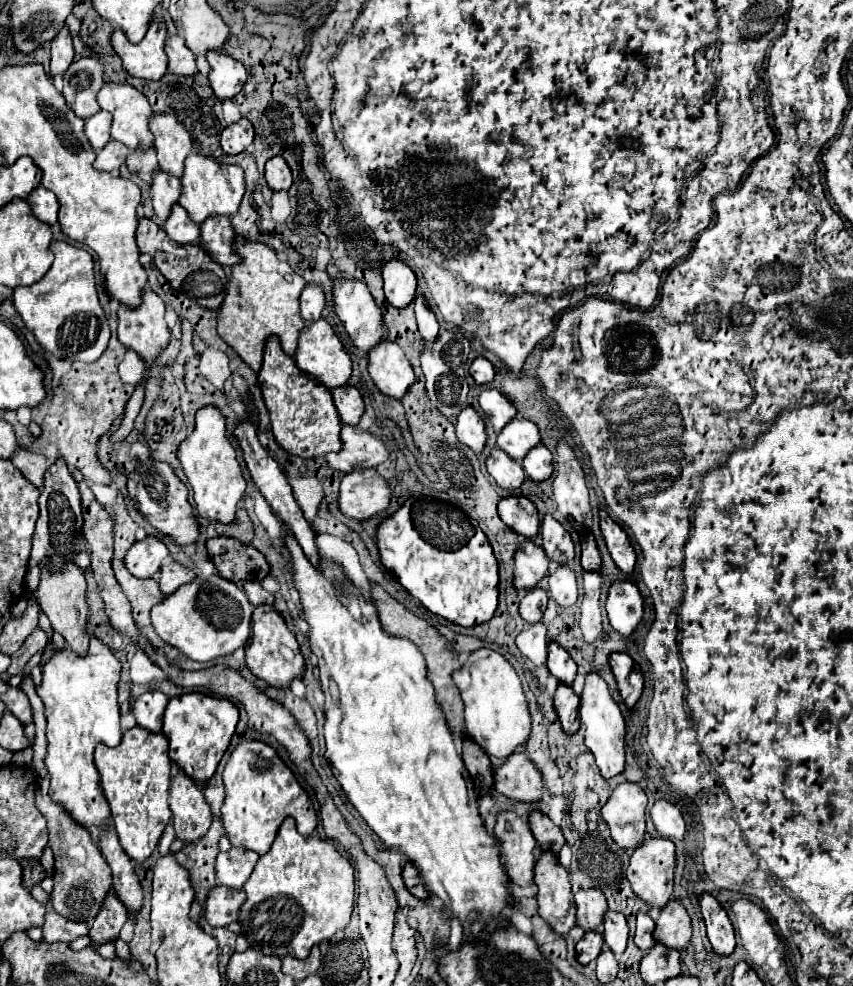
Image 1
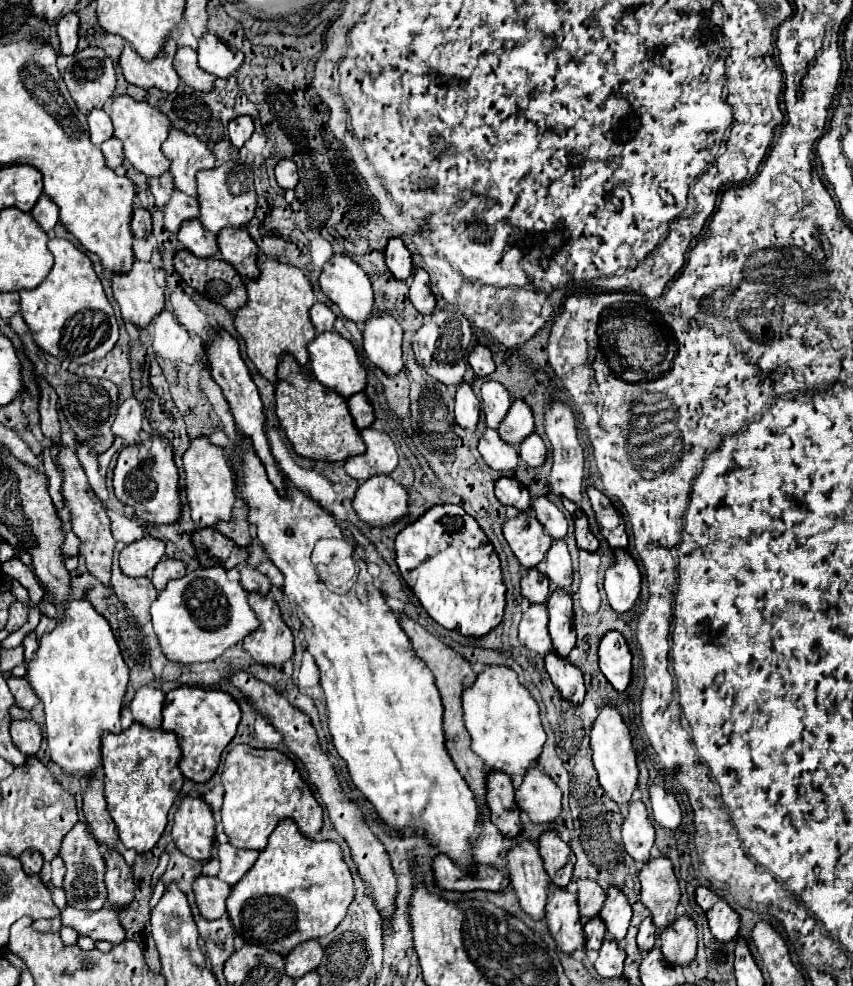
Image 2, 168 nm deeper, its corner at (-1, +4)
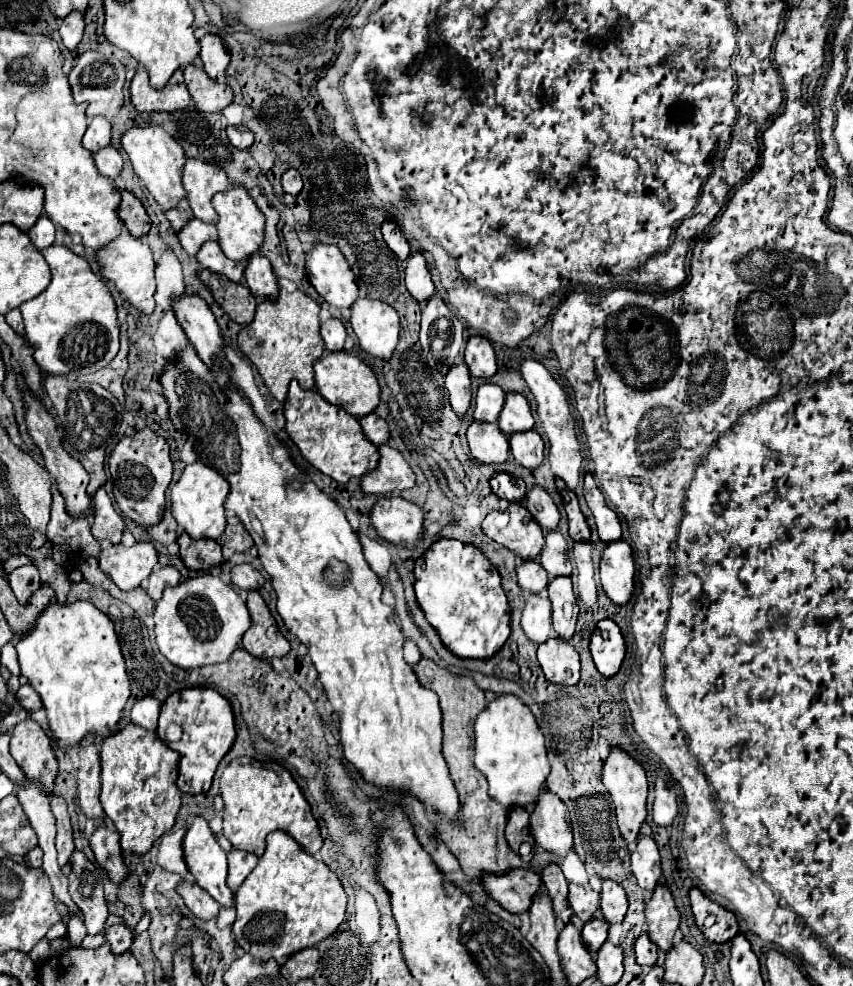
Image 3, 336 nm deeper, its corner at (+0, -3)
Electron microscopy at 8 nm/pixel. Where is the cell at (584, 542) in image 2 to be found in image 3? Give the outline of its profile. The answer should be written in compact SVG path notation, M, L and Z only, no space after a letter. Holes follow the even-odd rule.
M565 489L563 491L563 497L565 497L565 511L567 511L567 517L569 517L569 535L571 539L589 539L589 525L585 521L585 515L581 513L579 509L579 503L577 503L577 497L571 489Z

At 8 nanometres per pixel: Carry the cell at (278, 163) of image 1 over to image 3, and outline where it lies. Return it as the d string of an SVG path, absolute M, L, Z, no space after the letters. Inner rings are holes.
M289 169L289 171L285 171L281 183L283 183L285 193L289 193L289 195L293 195L293 197L299 195L299 191L301 191L301 187L303 187L303 181L301 181L301 175L299 175L297 169Z

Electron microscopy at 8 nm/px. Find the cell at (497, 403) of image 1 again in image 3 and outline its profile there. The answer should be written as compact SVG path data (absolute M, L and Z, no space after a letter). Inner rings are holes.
M481 383L475 397L475 419L485 423L495 423L497 415L505 403L505 393L495 383Z

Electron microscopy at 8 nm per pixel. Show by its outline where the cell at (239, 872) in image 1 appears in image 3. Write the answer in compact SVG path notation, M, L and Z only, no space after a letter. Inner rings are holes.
M231 849L227 853L229 857L229 877L227 883L233 891L237 891L237 887L245 881L245 877L255 869L257 865L257 855L253 853L245 853L241 849Z

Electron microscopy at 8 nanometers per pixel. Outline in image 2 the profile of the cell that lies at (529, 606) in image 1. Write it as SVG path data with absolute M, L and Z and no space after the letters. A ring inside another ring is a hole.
M532 568L522 576L520 582L522 582L522 596L530 604L546 604L546 600L550 596L550 592L548 592L550 582L546 580L546 576L542 572Z

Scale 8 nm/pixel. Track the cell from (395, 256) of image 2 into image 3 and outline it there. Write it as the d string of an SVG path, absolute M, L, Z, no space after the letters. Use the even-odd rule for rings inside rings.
M385 219L385 221L381 223L381 233L383 233L383 239L385 239L385 243L389 245L389 249L391 249L399 259L407 259L407 257L409 257L409 253L411 253L409 243L407 243L407 239L403 237L403 233L399 231L399 227L397 227L395 221Z

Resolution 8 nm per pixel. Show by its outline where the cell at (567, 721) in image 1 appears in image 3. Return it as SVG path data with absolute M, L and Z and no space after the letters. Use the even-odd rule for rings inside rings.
M561 637L547 639L539 645L537 659L551 683L575 685L579 681L579 653L569 641Z

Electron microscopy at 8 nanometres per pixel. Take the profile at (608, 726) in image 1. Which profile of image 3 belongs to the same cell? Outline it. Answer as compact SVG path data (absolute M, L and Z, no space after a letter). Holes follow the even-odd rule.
M613 747L609 759L603 765L603 785L609 791L609 795L613 797L611 801L613 801L615 811L617 811L617 823L619 823L623 839L627 843L635 843L639 837L641 825L647 817L647 793L649 793L649 789L647 789L647 777L645 777L643 767L635 759L631 759L625 751L621 751L619 747Z

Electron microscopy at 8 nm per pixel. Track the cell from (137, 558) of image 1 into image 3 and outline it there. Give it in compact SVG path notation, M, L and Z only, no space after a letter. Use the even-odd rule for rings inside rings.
M135 543L133 547L107 545L99 553L99 569L113 579L121 591L131 591L147 579L157 565L153 543Z

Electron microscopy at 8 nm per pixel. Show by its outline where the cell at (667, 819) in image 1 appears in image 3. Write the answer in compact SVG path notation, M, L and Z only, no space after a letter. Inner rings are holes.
M657 777L655 781L655 803L653 803L653 819L657 825L667 827L673 823L677 815L677 801L675 793L669 789L665 779Z

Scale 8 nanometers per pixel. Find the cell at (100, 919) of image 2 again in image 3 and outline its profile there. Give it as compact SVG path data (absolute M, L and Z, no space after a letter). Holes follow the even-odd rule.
M117 925L105 931L105 939L111 943L113 953L125 953L133 943L133 933L129 931L127 925Z

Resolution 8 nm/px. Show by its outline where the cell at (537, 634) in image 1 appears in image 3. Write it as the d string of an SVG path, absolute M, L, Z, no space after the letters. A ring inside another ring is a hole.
M547 589L541 593L531 593L527 599L527 605L523 609L521 625L525 629L525 635L535 645L545 643L547 637L553 635L553 623L551 623L551 601L547 595Z

